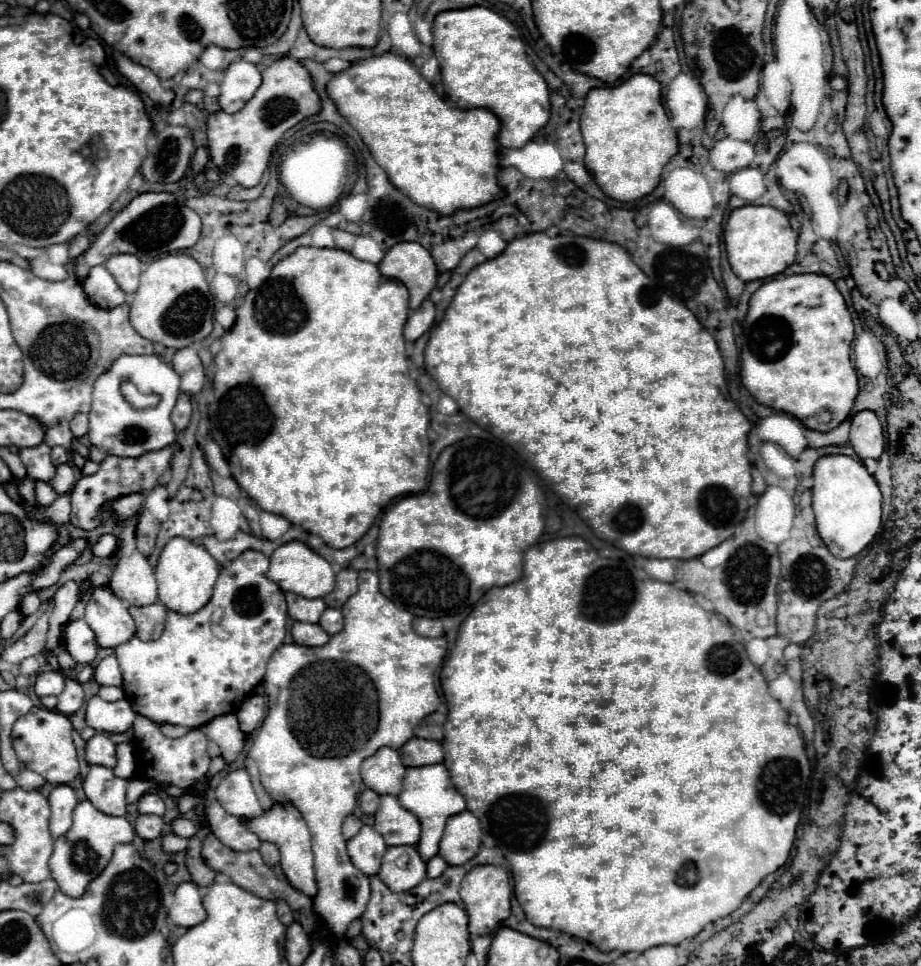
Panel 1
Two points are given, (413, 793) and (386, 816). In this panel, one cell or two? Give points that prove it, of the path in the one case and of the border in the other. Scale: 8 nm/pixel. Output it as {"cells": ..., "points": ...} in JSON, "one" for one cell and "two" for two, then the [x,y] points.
{"cells":"two","points":[[397,797],[399,803],[412,812],[420,821],[420,841],[416,844],[416,847]]}

